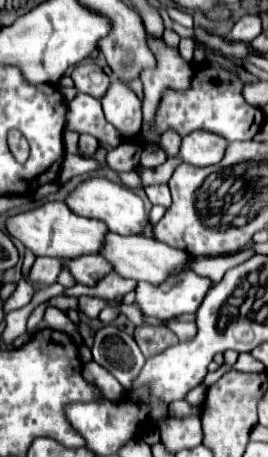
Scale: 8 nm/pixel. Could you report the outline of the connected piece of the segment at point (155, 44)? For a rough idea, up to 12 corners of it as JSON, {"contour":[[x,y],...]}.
{"contour":[[147,34],[157,64],[141,70],[143,120],[165,88],[185,90],[193,68],[177,48]]}

